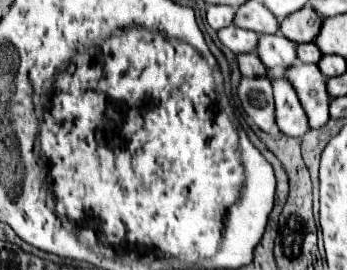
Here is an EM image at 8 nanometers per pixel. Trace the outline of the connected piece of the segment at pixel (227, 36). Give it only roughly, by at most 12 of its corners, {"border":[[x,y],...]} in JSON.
{"border":[[235,25],[219,31],[219,39],[233,53],[257,49],[259,35]]}

